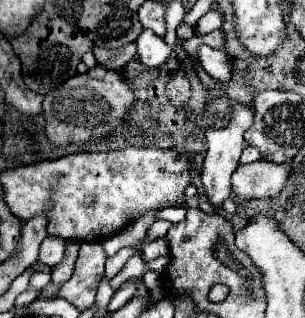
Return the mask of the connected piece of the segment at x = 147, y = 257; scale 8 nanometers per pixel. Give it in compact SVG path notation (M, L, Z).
M159 238L159 240L149 242L149 244L143 246L143 260L145 262L151 262L151 260L155 260L159 256L167 256L167 254L169 254L169 248L167 248L165 238Z

